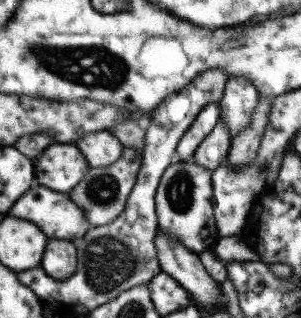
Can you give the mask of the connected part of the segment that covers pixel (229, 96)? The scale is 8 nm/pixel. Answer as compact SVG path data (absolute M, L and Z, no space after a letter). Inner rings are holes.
M227 77L222 98L217 103L220 107L220 119L230 138L250 125L254 108L258 105L257 98L257 90L247 78Z

